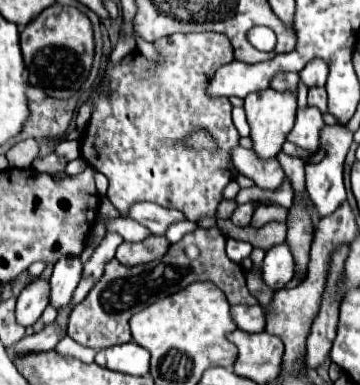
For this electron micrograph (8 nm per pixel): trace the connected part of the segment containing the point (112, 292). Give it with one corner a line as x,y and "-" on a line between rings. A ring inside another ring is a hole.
213,226
209,230
197,228
195,232
191,232
183,240
179,240
177,244
171,244
167,256
163,256
161,260
133,266
133,268
119,264
115,258
109,260
105,264
101,280
91,288
87,298
81,304
73,306
73,310
69,314
67,334
75,342
95,348
95,350
109,348
115,344
125,344
131,340
129,318
133,314
137,314
145,306
149,306
169,294
175,294
181,288
193,284
193,282
199,282
199,280
209,280
209,282
217,284
217,288
223,290
223,294
231,306
255,304
255,296
251,296
251,292
247,290
243,268
239,264
231,262
225,254
225,240
227,240
225,234
217,226
-
189,244
199,248
197,258
189,258
185,254
185,248

